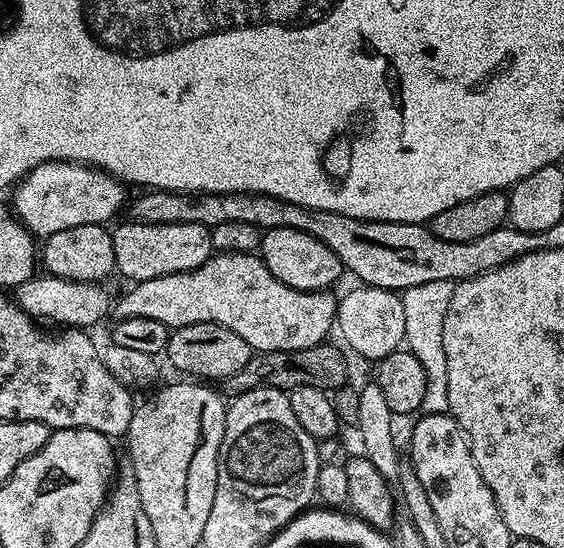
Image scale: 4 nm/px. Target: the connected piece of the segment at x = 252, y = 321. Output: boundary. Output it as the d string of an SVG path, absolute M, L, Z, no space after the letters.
M223 252L221 254L211 255L210 259L200 265L196 270L188 270L180 274L164 274L164 278L152 278L151 280L139 280L129 285L130 289L123 294L122 297L115 299L112 304L112 316L115 321L124 318L153 318L155 322L164 322L164 326L168 329L183 328L184 326L192 326L193 324L219 324L228 330L232 330L232 334L240 334L240 338L244 338L244 342L248 342L248 346L255 353L265 354L268 352L287 352L288 350L304 350L311 348L317 344L323 343L327 339L326 336L336 324L338 315L338 300L335 293L330 290L320 292L305 292L304 290L296 290L292 286L288 286L284 282L280 282L280 278L276 278L276 274L272 274L268 270L268 266L262 261L261 255L252 252Z

